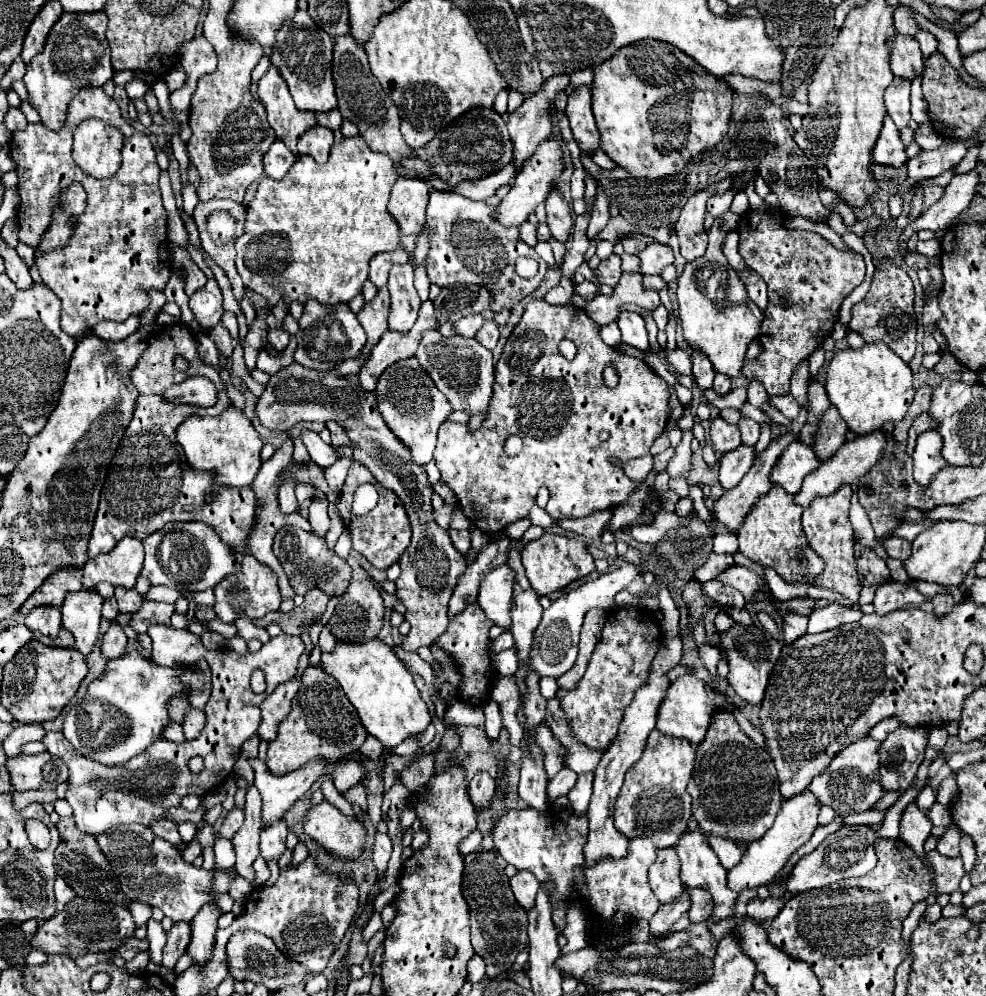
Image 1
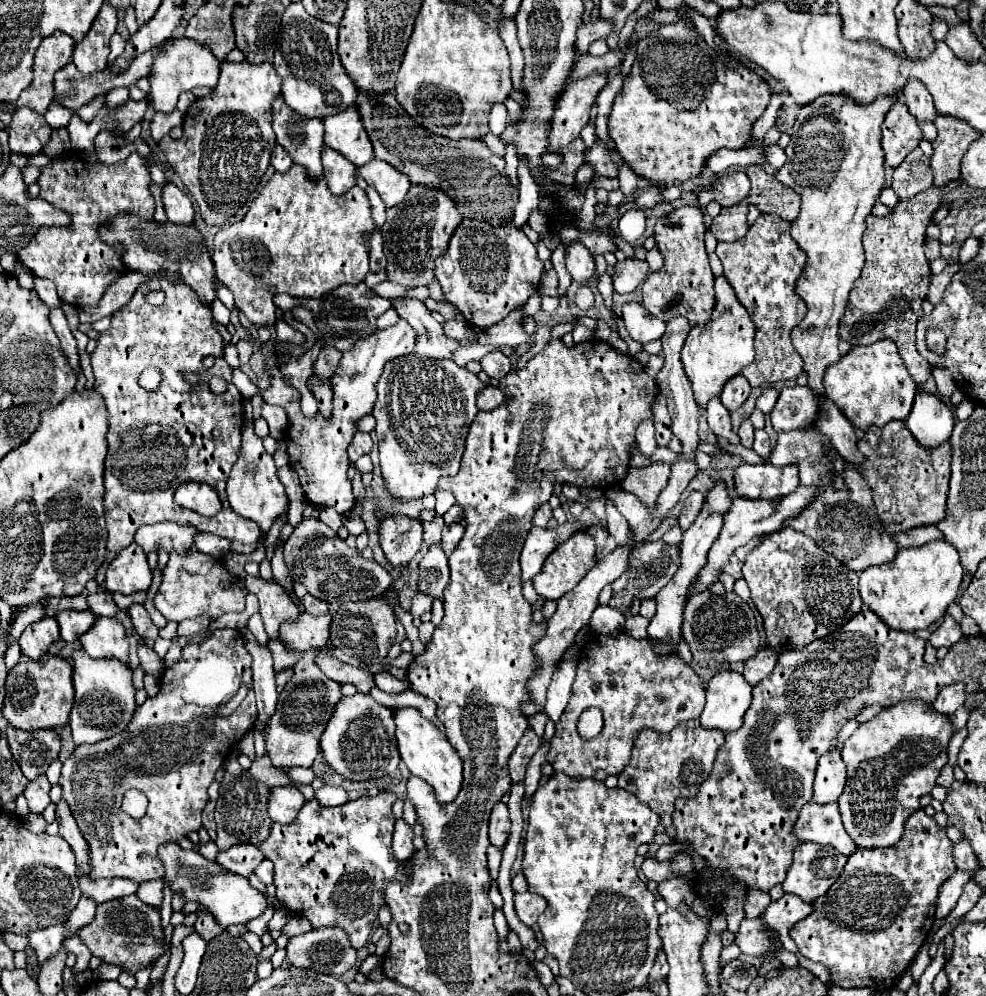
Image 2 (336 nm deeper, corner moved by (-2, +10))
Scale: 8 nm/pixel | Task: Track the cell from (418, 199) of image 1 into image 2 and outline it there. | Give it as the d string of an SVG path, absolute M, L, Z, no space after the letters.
M372 158L364 166L360 166L358 176L362 176L368 182L368 186L372 186L380 194L388 208L402 202L410 188L410 180L402 172L390 168L390 164L378 158Z

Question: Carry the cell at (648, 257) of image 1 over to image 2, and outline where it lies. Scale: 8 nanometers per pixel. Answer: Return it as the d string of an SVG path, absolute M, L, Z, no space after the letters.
M626 258L624 262L618 262L612 272L614 292L618 292L618 294L634 292L638 288L638 284L646 278L646 274L648 274L648 264L644 260Z

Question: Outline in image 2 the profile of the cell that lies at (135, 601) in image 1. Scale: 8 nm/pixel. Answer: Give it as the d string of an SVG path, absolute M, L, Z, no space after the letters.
M132 604L128 608L128 614L132 618L136 634L140 634L142 638L152 638L152 640L158 638L160 630L158 630L158 626L152 624L152 620L150 620L150 616L148 616L148 612L146 612L146 608L142 604Z

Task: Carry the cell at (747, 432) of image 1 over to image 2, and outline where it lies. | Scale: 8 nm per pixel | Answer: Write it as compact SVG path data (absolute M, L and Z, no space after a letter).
M756 430L756 434L754 434L756 438L754 438L754 452L760 456L760 458L764 458L764 460L768 460L768 456L770 456L770 452L772 452L772 446L770 446L770 442L768 442L768 434L764 432L764 430Z

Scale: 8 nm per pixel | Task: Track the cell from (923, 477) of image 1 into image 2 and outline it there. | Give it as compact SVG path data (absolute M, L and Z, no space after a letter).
M918 392L906 426L922 446L938 446L946 442L954 430L954 414L940 396Z

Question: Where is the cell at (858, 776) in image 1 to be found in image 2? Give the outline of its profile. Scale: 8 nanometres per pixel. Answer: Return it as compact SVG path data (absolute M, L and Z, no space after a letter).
M908 700L884 708L870 722L860 724L858 730L844 742L842 758L848 766L850 780L842 796L838 798L838 804L844 828L858 850L894 846L902 838L904 822L910 818L910 814L920 810L920 796L928 794L934 788L940 770L948 762L948 742L952 734L954 726L948 714L936 712L932 704L926 704L922 700Z

